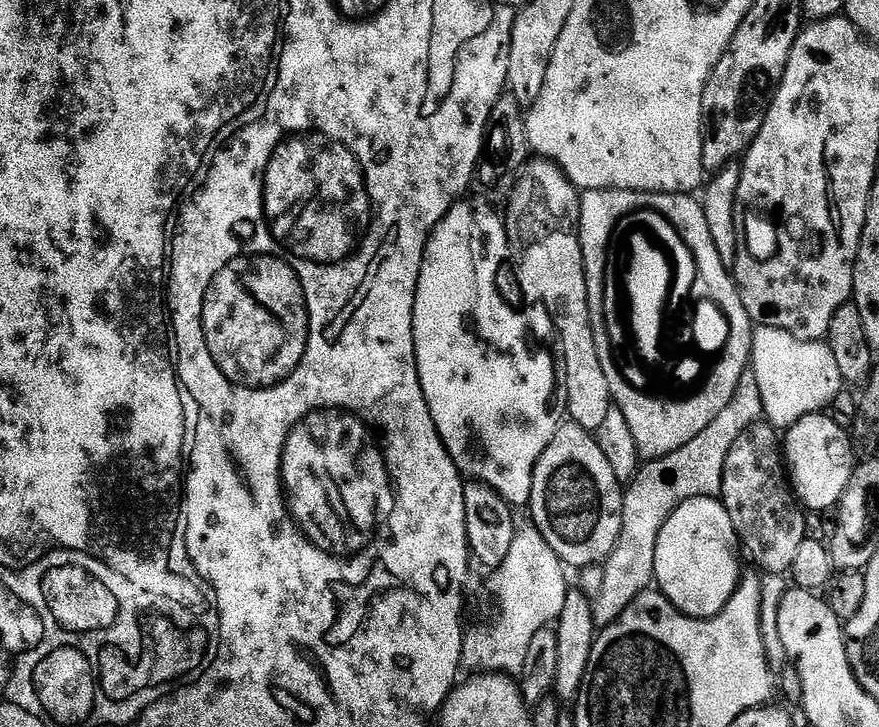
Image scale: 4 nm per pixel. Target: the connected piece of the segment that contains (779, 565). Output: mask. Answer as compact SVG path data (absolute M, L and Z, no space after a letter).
M783 451L776 460L744 460L744 452L732 460L732 455L726 454L719 499L726 514L730 514L730 522L734 522L739 547L748 551L749 558L761 568L761 573L791 573L798 550L805 547L804 531L808 524L804 521L805 509L792 491Z

